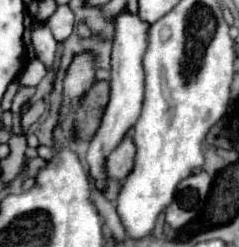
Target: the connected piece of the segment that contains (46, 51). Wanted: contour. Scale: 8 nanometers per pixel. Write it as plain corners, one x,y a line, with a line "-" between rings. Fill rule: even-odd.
39,27
33,31
33,47
35,47
35,57
51,71
53,61
55,61
57,41
55,41
49,27

